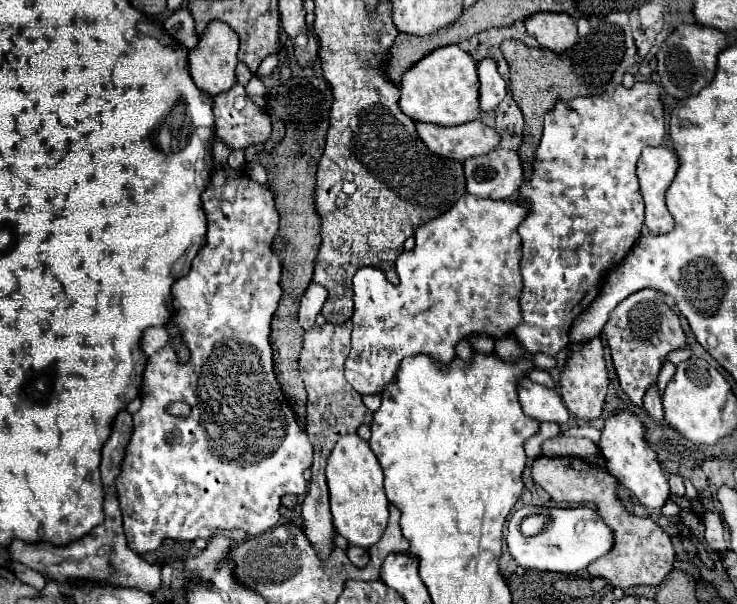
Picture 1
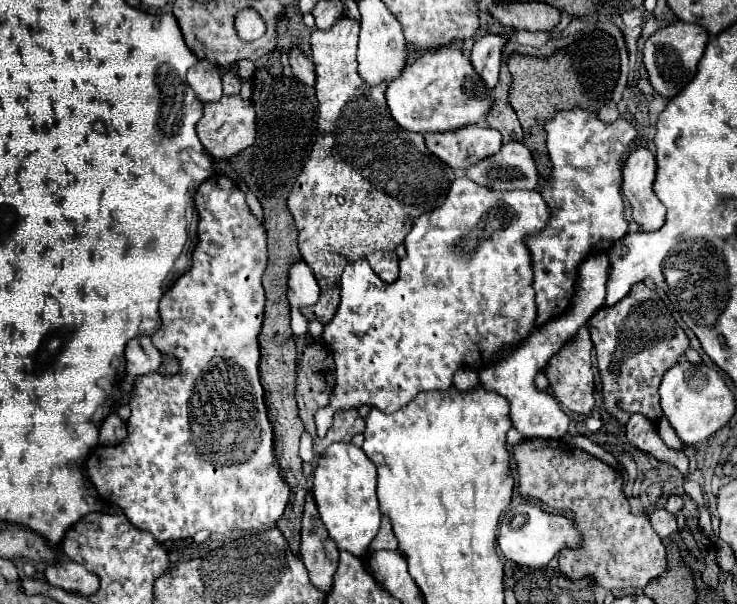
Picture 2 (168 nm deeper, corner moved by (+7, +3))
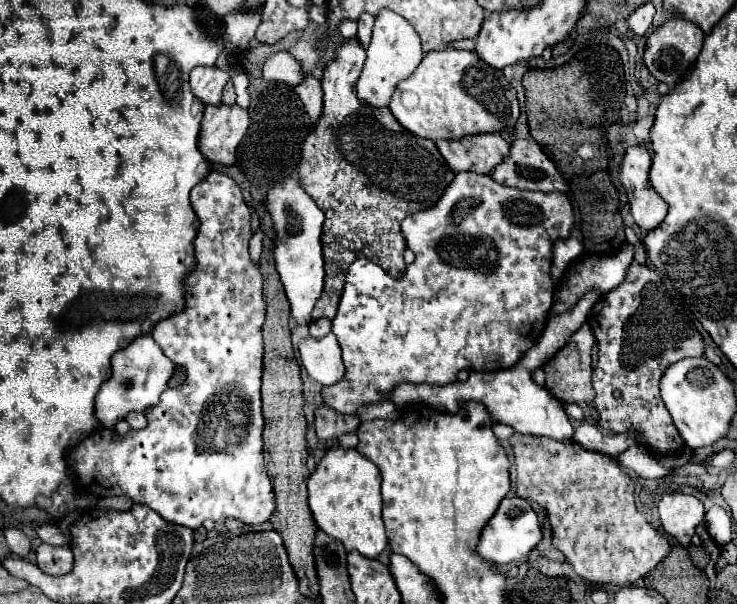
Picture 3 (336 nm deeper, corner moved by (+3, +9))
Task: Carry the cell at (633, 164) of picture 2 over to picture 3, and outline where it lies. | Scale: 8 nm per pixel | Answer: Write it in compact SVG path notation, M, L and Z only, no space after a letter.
M643 145L627 147L619 165L619 179L627 191L631 215L643 231L655 229L667 217L667 205L649 183L651 153Z

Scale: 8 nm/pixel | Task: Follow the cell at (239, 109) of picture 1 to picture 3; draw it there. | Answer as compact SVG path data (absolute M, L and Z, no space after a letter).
M207 105L199 147L211 163L235 163L235 149L249 127L249 111L239 105Z

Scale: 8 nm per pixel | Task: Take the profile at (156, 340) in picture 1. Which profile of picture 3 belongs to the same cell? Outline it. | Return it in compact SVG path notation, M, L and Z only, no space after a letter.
M151 335L137 337L125 349L113 355L113 375L105 381L95 397L95 415L103 427L113 427L119 419L125 419L129 411L145 411L159 401L159 395L167 387L169 377L173 375L175 365L165 357L161 347L153 341Z

